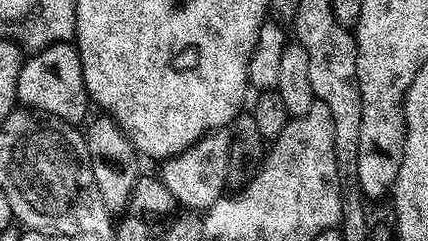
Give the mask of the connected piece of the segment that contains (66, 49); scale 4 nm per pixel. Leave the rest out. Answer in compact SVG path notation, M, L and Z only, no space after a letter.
M69 42L53 43L43 50L30 53L21 63L17 100L22 107L48 114L60 122L84 123L91 99L83 80L83 64L76 45Z

